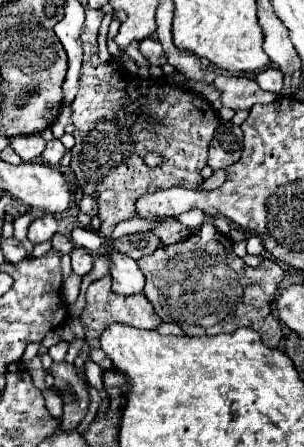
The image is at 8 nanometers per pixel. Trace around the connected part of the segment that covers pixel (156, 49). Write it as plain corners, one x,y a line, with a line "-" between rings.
148,37
146,41
142,41
140,51
150,61
150,65
166,65
168,63
166,55
164,55
164,49
162,49
162,45
156,37

